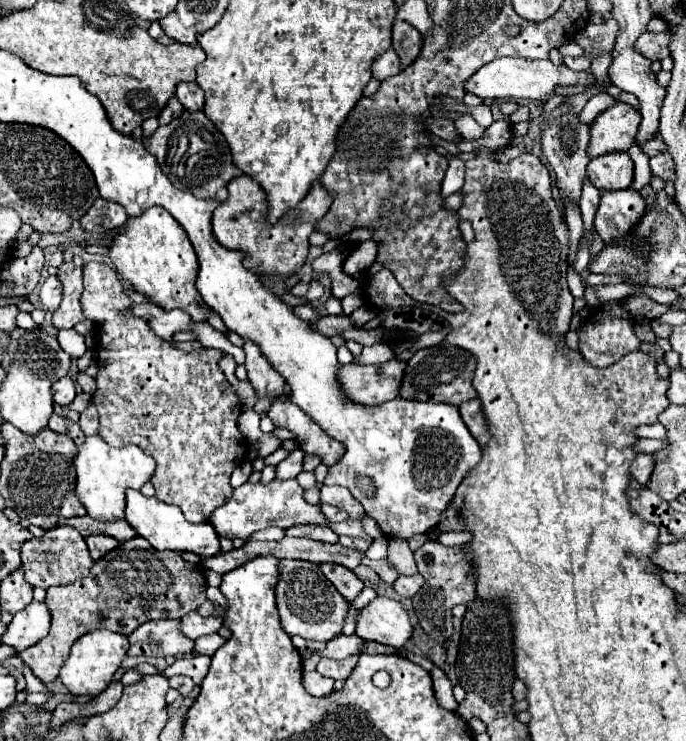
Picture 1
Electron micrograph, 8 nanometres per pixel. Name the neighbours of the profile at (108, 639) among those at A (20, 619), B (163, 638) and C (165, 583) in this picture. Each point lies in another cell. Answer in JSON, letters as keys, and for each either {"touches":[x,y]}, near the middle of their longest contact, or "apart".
{"A":"apart","B":{"touches":[129,644]},"C":{"touches":[85,634]}}

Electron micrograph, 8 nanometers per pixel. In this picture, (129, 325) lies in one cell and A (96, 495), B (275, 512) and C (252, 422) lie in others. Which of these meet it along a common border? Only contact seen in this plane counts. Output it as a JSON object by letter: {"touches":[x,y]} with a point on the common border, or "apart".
{"A":{"touches":[131,444]},"B":{"touches":[222,505]},"C":{"touches":[240,429]}}

